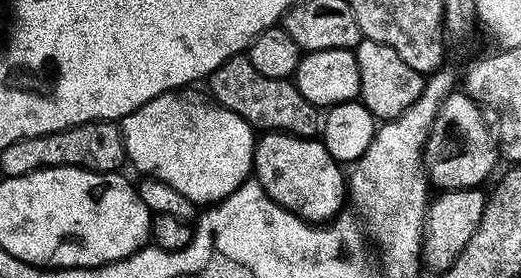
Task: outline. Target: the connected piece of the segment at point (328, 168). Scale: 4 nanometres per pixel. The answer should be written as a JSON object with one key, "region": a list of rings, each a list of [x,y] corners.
{"region":[[[284,132],[262,133],[255,142],[253,176],[273,202],[308,224],[323,226],[334,221],[349,200],[344,169],[319,138],[290,136]]]}

